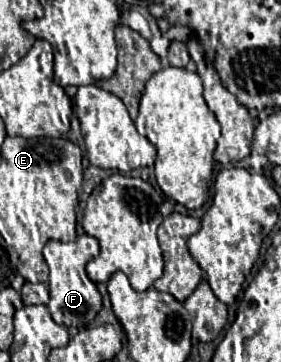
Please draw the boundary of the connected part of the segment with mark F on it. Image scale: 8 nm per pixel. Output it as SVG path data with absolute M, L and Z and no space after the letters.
M88 234L79 235L76 242L56 242L50 240L44 246L44 258L50 266L50 302L48 310L56 324L62 324L66 328L78 328L82 330L86 324L94 320L98 310L102 308L102 298L96 288L96 284L86 276L86 262L98 255L100 246L98 240Z

